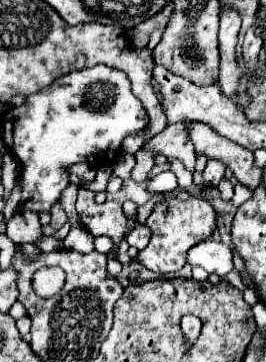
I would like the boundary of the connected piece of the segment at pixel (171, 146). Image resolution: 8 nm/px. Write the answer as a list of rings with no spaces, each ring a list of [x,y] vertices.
[[[183,123],[169,125],[159,135],[155,135],[151,141],[147,141],[135,153],[136,164],[131,172],[131,179],[136,182],[145,181],[149,171],[155,165],[154,157],[157,154],[181,159],[185,163],[185,167],[194,172],[196,152],[195,147],[191,145],[191,139],[187,137],[187,125],[183,125]]]

